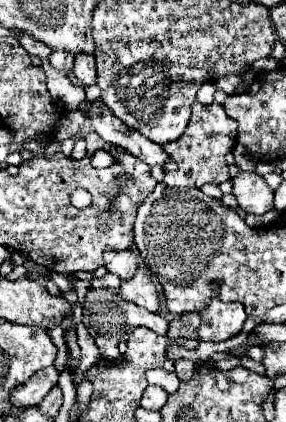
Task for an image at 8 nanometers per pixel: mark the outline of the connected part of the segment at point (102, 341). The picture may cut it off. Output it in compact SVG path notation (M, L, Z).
M88 291L86 301L84 301L84 325L88 327L90 335L96 339L96 345L100 349L102 359L110 359L116 361L120 359L120 351L118 351L118 343L120 339L134 327L148 327L158 335L166 335L168 333L168 319L164 319L160 313L150 313L142 307L136 307L128 301L122 301L120 295L114 295L110 291Z

